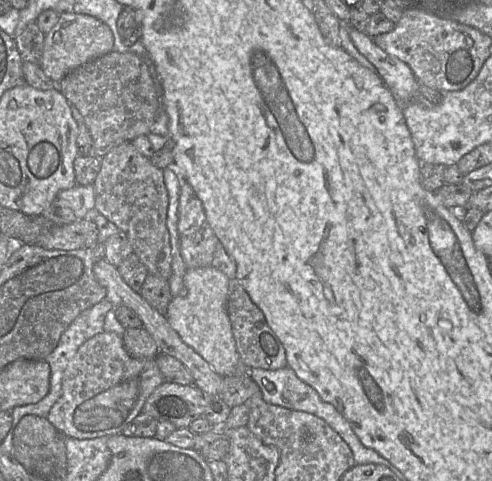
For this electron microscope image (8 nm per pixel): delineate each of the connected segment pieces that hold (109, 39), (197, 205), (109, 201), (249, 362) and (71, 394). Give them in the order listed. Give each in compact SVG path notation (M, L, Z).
M74 11L63 12L60 13L53 28L45 35L40 66L47 77L60 83L70 71L112 51L113 45L113 33L101 20Z
M184 180L180 188L178 231L181 255L187 268L211 266L221 241L207 221L201 200Z
M124 142L101 158L101 168L94 180L95 212L101 213L123 231L133 252L146 266L148 273L169 280L172 274L170 235L167 228L168 192L162 169L153 165L148 157L135 149L132 142Z
M237 278L229 280L227 310L240 362L247 368L277 370L286 367L283 344L269 326L263 312L251 300L248 292Z
M103 331L84 342L69 361L63 372L61 395L47 419L64 437L118 435L141 413L148 397L164 381L156 358L130 356L121 336Z

